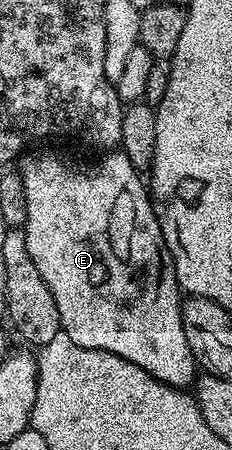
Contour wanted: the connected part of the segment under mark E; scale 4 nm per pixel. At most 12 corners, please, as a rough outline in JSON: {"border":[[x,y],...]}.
{"border":[[123,150],[25,154],[26,249],[60,329],[168,387],[198,364]]}

